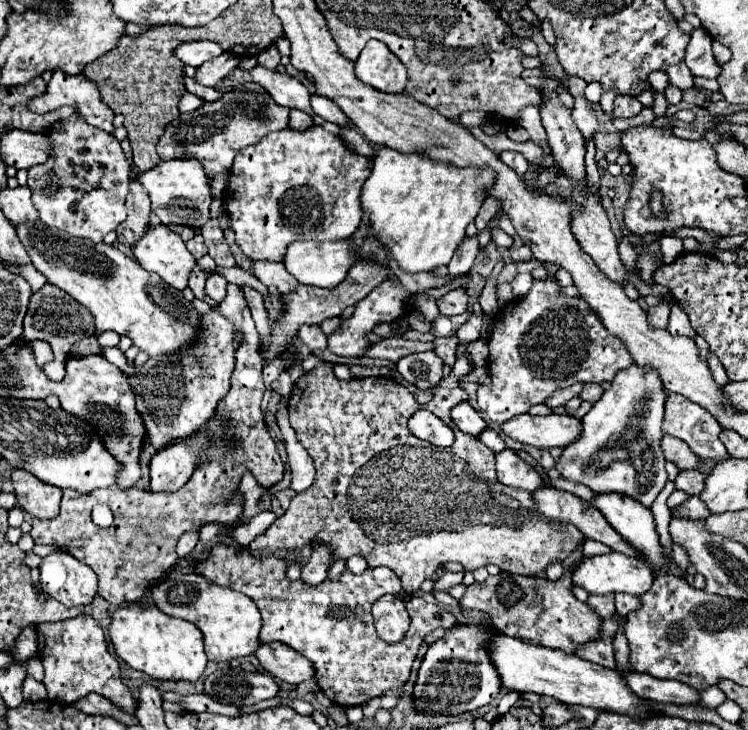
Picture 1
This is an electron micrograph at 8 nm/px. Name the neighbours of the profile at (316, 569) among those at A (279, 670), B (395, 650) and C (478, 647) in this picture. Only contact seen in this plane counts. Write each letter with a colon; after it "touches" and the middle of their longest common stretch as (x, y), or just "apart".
A: apart
B: touches (312, 585)
C: apart

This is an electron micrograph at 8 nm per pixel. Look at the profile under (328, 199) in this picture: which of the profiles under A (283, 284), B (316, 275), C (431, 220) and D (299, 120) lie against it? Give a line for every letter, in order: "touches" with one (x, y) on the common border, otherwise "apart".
A: touches (268, 260)
B: touches (313, 240)
C: touches (361, 187)
D: touches (300, 130)

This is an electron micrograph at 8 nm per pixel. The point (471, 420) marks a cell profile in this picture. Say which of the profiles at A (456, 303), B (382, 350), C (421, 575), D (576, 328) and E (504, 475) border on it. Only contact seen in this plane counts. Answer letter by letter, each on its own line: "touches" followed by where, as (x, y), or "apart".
A: apart
B: apart
C: touches (457, 426)
D: touches (482, 415)
E: apart

